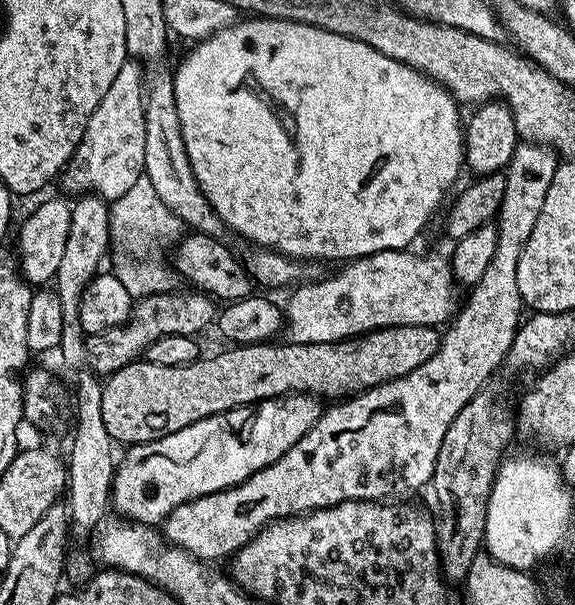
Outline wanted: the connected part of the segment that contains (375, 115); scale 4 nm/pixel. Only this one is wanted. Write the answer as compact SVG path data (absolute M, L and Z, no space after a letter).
M260 16L240 18L225 30L217 30L217 34L198 41L192 48L195 49L173 72L177 115L180 118L185 152L200 190L219 216L224 229L232 228L237 235L252 240L252 245L269 248L272 252L280 252L282 256L290 256L300 262L350 262L381 250L410 249L414 245L411 243L422 234L423 227L434 218L439 203L448 199L447 191L454 186L459 171L464 171L465 124L461 116L459 120L460 105L436 80L413 70L413 66L405 66L373 50L373 46L365 46L365 42L357 42L348 36L333 34L329 30L301 22Z

